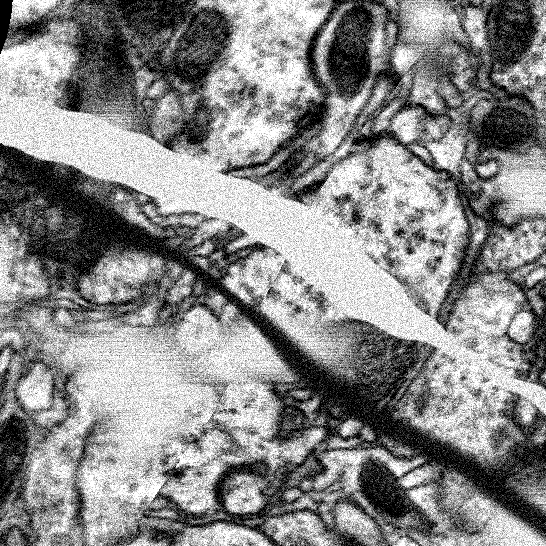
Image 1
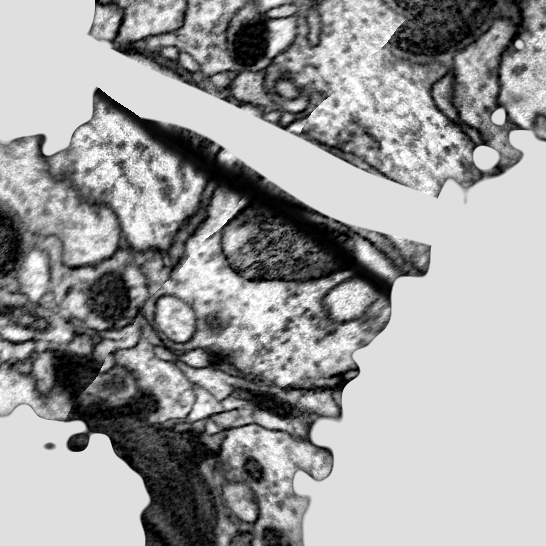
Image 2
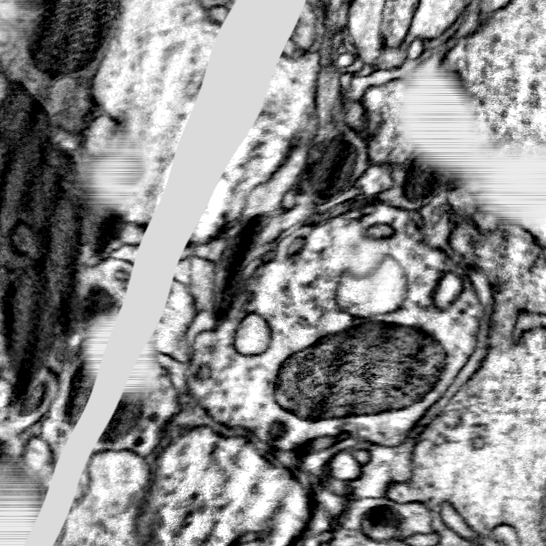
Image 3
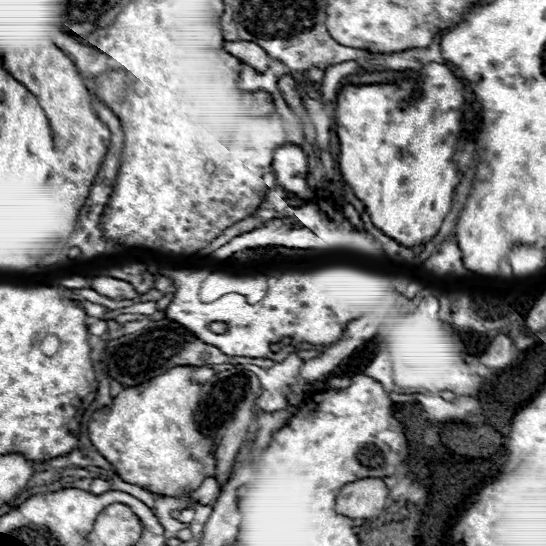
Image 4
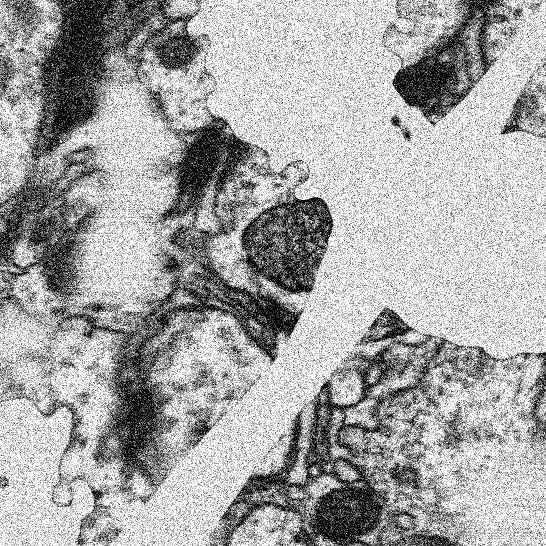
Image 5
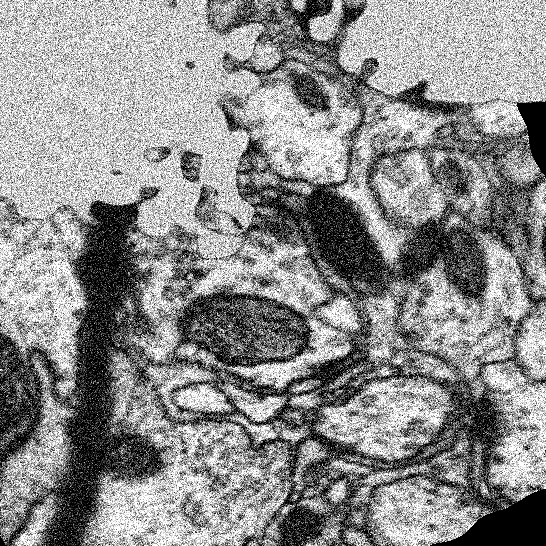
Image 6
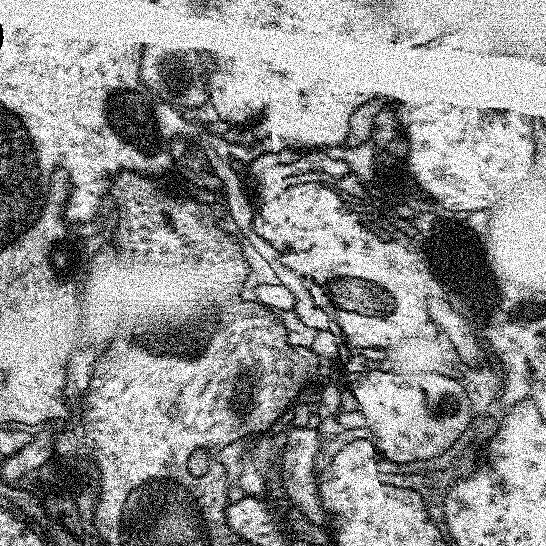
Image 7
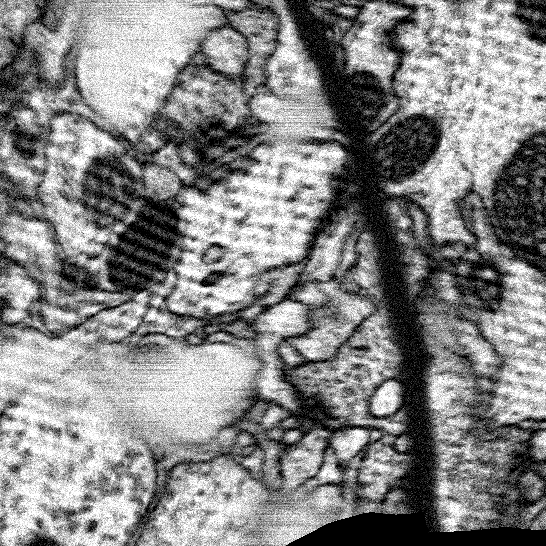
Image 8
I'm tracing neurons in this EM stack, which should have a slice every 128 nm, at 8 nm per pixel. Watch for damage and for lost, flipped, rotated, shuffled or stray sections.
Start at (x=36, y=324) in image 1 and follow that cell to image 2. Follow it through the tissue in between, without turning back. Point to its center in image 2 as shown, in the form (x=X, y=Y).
(x=44, y=364)

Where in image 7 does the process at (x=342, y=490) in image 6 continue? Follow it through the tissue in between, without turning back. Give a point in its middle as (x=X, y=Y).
(x=300, y=448)

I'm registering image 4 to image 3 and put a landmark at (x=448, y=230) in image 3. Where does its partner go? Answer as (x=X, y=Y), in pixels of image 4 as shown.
(x=139, y=302)

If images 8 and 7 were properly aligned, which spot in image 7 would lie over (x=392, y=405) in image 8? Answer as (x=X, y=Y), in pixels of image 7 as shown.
(x=232, y=396)

